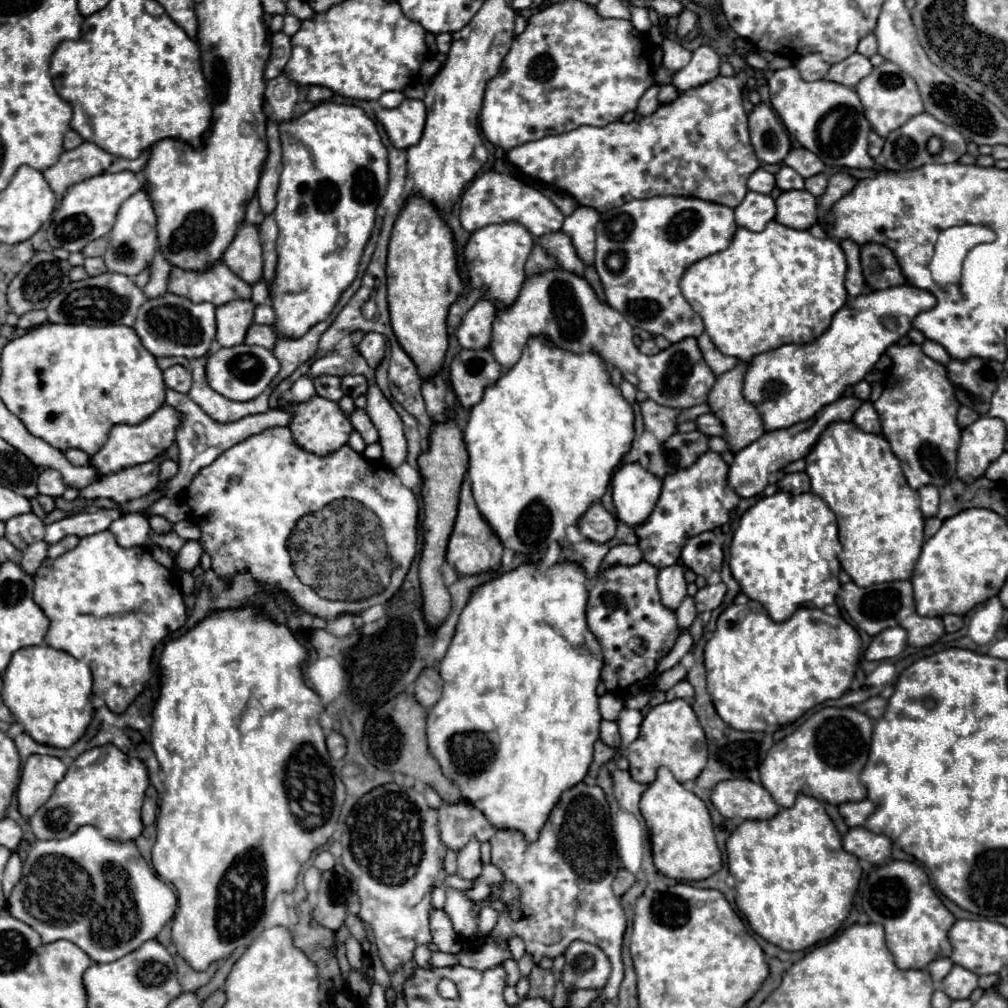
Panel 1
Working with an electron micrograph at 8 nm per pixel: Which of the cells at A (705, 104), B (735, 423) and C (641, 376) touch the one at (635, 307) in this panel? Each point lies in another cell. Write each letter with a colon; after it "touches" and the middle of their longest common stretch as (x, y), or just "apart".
A: touches (669, 195)
B: touches (728, 371)
C: touches (700, 352)

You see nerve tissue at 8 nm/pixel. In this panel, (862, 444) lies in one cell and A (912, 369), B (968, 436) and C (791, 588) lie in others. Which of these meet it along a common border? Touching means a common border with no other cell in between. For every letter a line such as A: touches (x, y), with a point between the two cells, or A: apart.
A: touches (899, 462)
B: apart
C: touches (836, 524)

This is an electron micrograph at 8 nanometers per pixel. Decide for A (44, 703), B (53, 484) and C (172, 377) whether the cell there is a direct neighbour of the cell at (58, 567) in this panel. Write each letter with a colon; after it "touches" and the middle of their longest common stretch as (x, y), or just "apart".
A: touches (76, 659)
B: apart
C: apart

